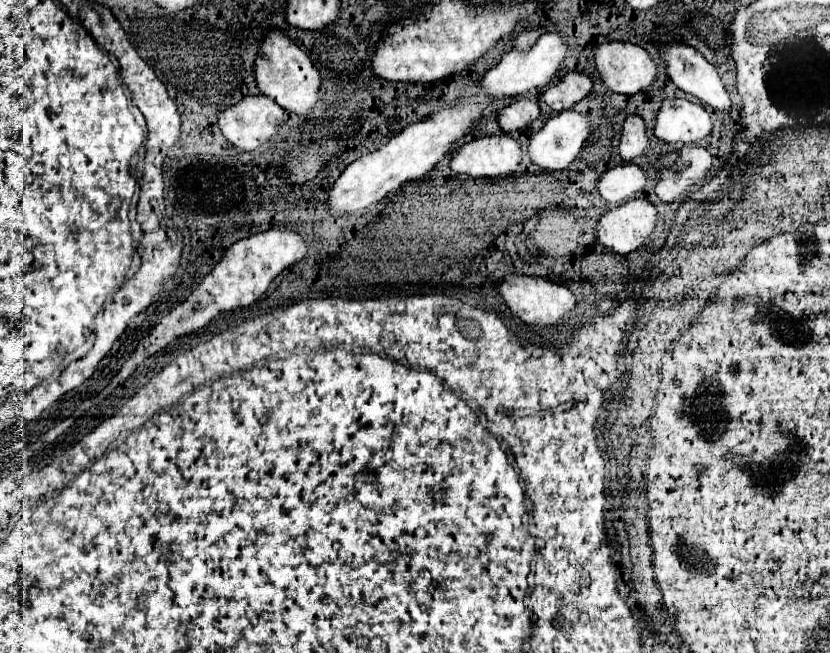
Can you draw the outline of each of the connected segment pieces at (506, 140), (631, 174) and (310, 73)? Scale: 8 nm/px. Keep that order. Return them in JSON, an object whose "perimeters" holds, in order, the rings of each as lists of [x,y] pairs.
{"perimeters":[[[[507,134],[475,138],[451,152],[449,168],[473,178],[507,176],[521,164],[521,144]]],[[[621,164],[605,170],[595,188],[607,202],[623,204],[637,196],[639,190],[647,188],[647,174],[635,164]]],[[[273,26],[265,34],[259,46],[259,54],[255,58],[255,84],[259,92],[273,102],[277,102],[283,110],[293,114],[305,114],[309,112],[317,102],[317,90],[319,90],[319,72],[309,62],[309,56],[297,48],[281,28]]]]}

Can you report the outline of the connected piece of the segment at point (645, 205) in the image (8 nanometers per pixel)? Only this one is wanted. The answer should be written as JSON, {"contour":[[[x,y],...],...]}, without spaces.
{"contour":[[[647,198],[629,200],[597,220],[595,238],[609,252],[629,254],[649,238],[655,222],[657,210]]]}

